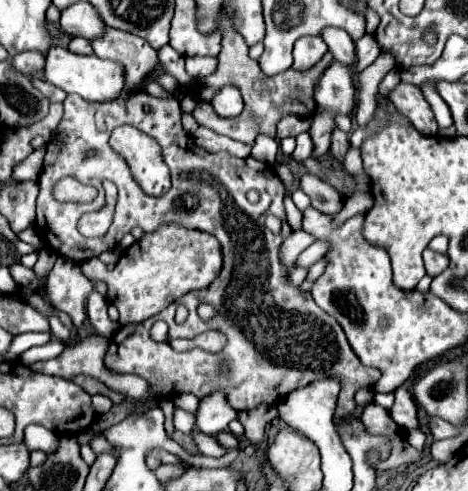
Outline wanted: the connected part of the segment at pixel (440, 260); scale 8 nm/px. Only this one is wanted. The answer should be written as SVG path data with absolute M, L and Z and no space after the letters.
M430 248L424 250L422 258L424 258L424 266L426 266L426 274L428 276L436 276L436 274L440 274L448 266L448 256L438 254L438 252L430 250Z

